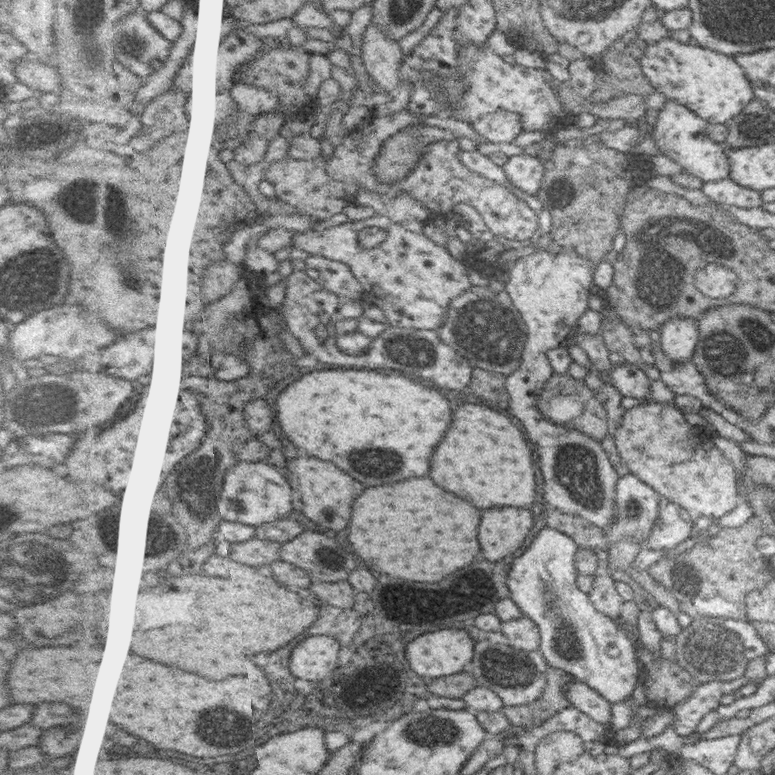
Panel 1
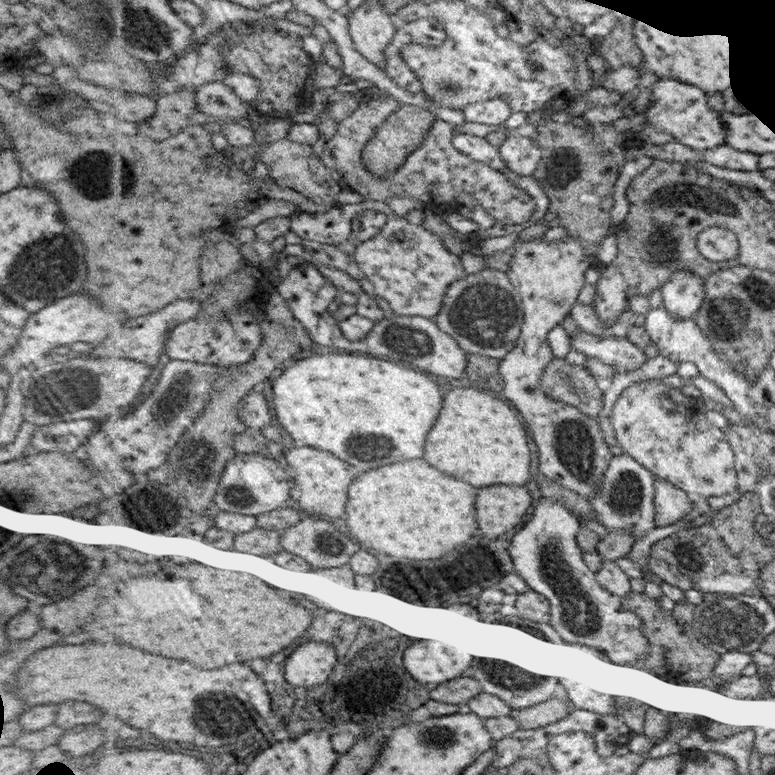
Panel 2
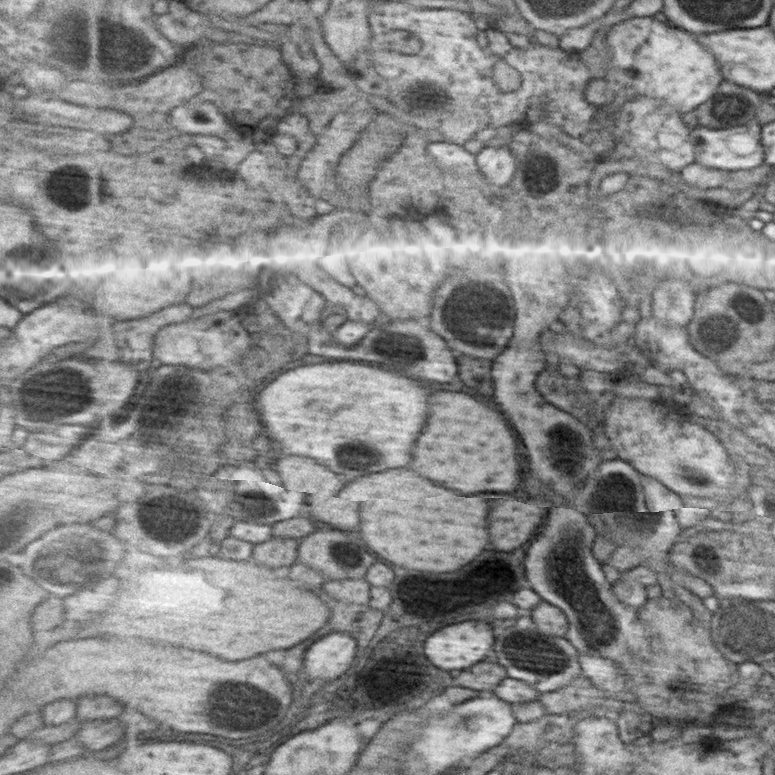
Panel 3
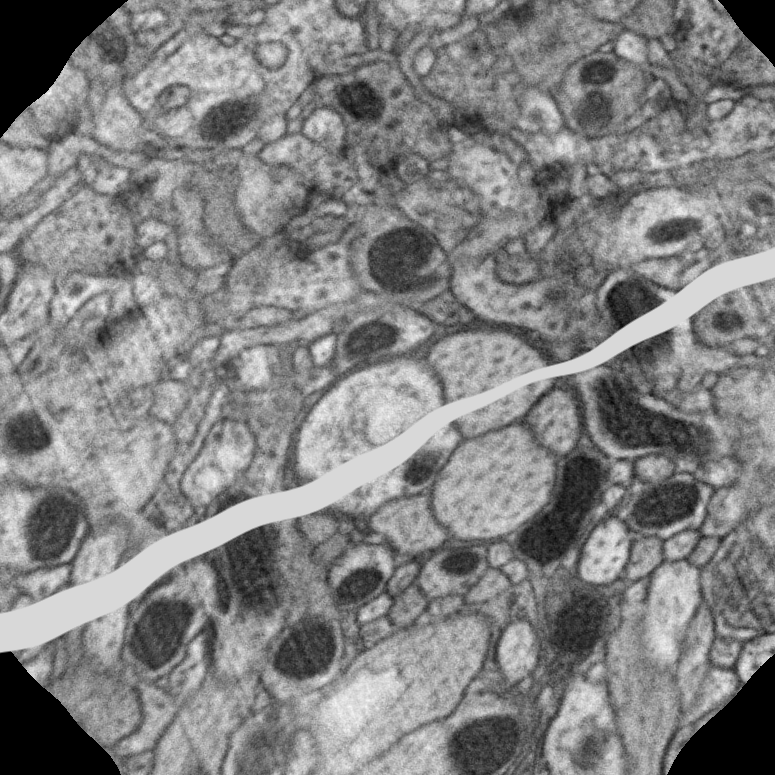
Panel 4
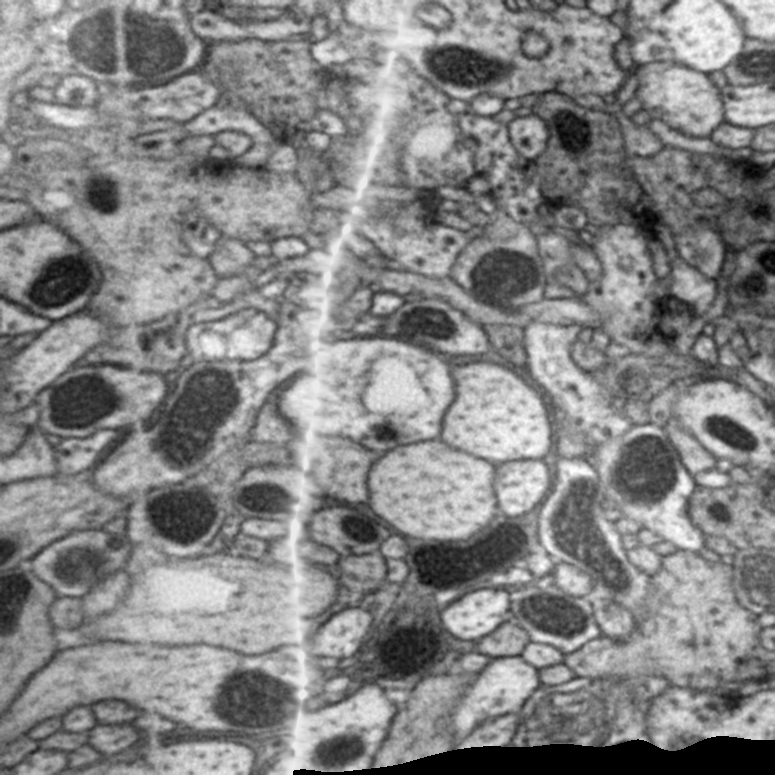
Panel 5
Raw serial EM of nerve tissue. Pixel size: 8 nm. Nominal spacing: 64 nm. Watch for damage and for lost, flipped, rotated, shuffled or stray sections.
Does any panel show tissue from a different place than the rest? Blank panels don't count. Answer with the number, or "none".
none

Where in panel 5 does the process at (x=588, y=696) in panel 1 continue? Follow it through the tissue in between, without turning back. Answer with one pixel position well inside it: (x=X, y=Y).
(x=616, y=621)

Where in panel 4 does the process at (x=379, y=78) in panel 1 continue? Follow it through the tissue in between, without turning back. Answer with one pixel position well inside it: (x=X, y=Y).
(x=119, y=125)

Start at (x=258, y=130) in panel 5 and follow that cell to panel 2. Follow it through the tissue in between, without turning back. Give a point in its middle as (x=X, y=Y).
(x=220, y=101)

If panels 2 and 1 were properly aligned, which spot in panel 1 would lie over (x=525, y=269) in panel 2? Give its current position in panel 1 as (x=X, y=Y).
(x=526, y=285)

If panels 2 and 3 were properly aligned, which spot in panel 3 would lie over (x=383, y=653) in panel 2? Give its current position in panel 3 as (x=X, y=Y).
(x=405, y=641)

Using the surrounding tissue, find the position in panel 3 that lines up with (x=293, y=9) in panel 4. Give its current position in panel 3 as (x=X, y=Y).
(x=552, y=60)

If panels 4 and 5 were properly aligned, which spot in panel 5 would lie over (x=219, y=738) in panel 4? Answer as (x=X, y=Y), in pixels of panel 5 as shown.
(x=60, y=524)

